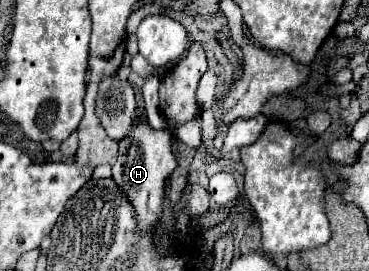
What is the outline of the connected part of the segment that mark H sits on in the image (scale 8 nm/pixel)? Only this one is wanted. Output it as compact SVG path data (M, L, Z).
M137 121L131 129L129 137L119 141L119 157L113 165L113 181L125 193L129 203L135 209L139 221L139 233L153 233L163 215L163 201L165 201L165 181L175 171L177 159L171 153L171 135L163 129L157 131L149 127L145 121Z

